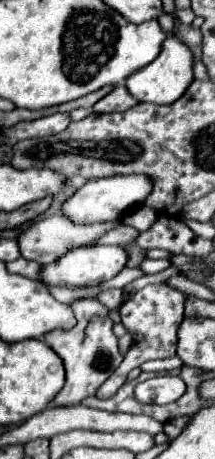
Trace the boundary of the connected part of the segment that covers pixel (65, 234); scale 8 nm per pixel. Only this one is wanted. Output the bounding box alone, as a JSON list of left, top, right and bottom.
[18,213,120,265]

